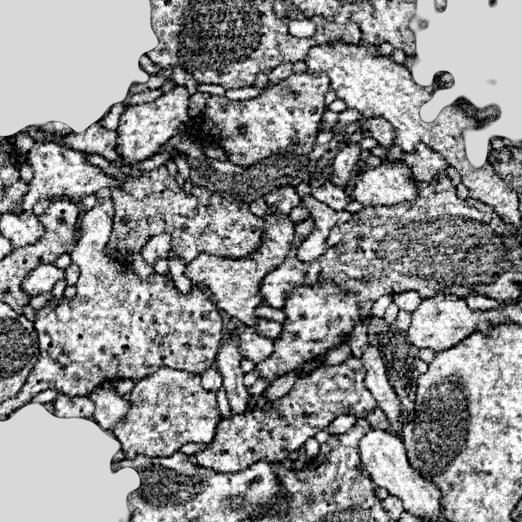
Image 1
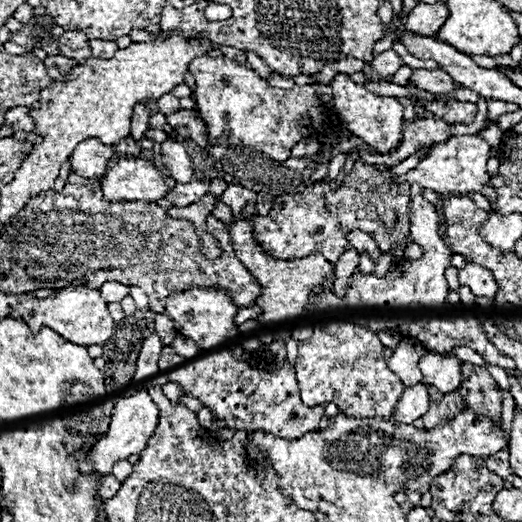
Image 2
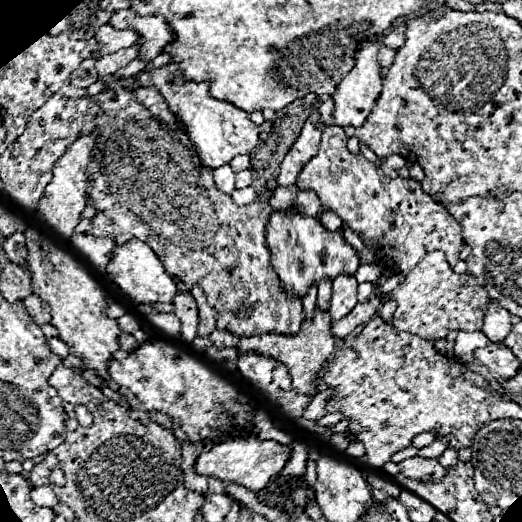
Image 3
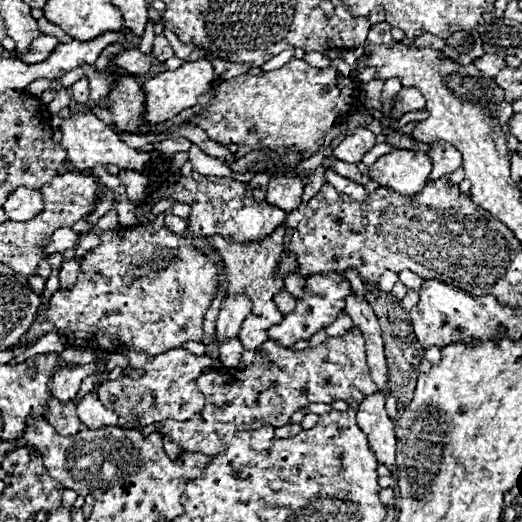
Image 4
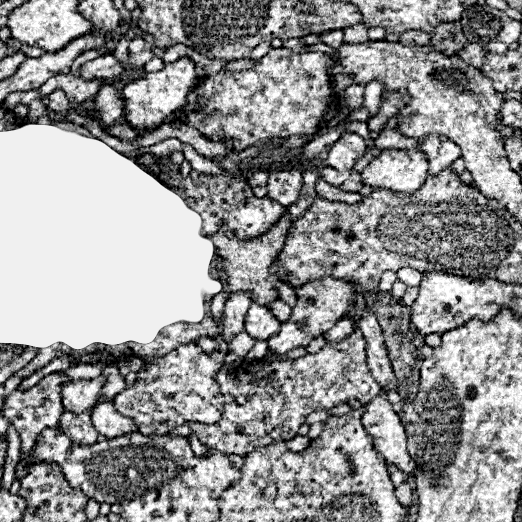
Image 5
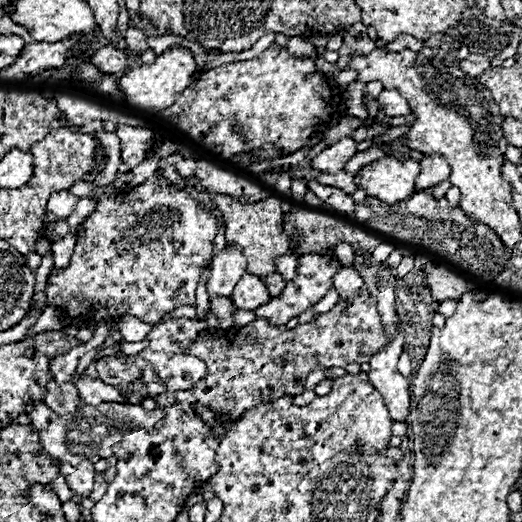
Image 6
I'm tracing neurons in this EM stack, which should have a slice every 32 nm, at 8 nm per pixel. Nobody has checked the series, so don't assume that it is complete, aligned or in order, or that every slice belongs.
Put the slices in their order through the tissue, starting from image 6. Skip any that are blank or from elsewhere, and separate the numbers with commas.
6, 4, 5, 3, 2, 1

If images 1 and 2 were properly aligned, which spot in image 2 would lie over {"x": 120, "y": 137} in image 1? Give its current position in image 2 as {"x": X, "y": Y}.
{"x": 400, "y": 129}

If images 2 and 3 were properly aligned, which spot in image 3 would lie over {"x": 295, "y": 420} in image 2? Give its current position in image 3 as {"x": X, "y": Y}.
{"x": 446, "y": 237}

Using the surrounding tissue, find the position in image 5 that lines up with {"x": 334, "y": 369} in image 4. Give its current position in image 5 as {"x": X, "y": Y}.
{"x": 336, "y": 373}

